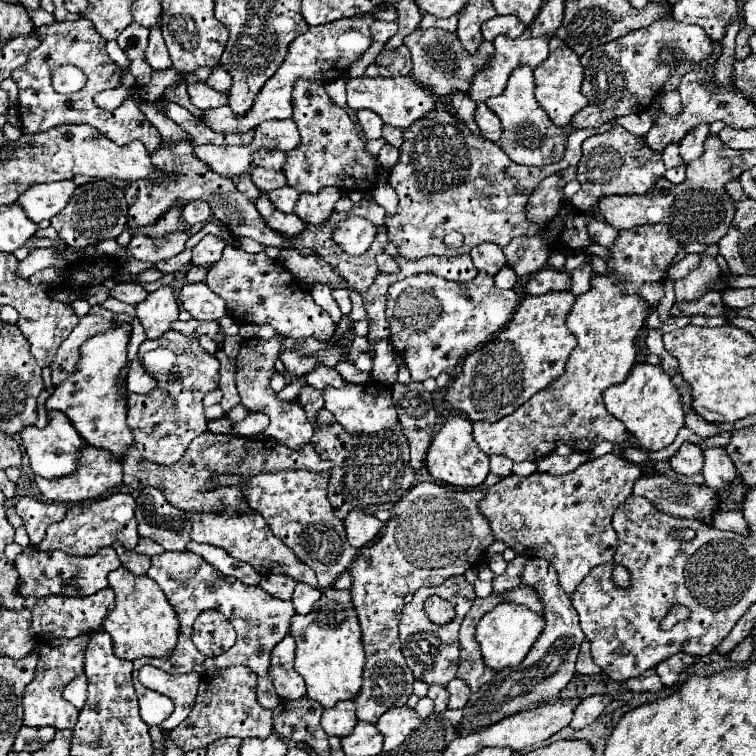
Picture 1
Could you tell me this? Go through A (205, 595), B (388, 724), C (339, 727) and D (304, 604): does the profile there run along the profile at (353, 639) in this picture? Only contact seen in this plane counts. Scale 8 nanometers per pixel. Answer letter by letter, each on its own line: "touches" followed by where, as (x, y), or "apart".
A: touches (290, 622)
B: apart
C: touches (338, 702)
D: touches (312, 606)

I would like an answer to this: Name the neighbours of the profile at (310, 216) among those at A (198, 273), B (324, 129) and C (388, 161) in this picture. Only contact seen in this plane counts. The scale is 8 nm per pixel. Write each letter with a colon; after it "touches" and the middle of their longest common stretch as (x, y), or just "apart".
A: apart
B: touches (322, 188)
C: apart

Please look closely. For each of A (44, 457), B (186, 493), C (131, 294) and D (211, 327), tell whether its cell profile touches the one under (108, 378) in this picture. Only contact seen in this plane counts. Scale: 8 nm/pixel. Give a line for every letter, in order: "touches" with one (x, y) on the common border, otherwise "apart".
A: touches (71, 423)
B: touches (126, 453)
C: apart
D: apart

